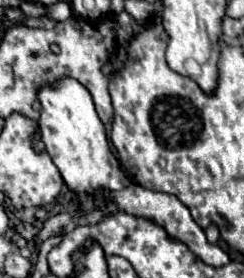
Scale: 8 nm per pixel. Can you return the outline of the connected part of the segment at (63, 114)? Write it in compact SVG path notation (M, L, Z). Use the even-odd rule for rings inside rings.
M71 77L55 79L53 83L37 89L37 101L41 103L39 129L45 149L71 191L77 195L97 195L109 189L125 189L131 185L109 149L105 127L95 111L89 91L81 83Z

